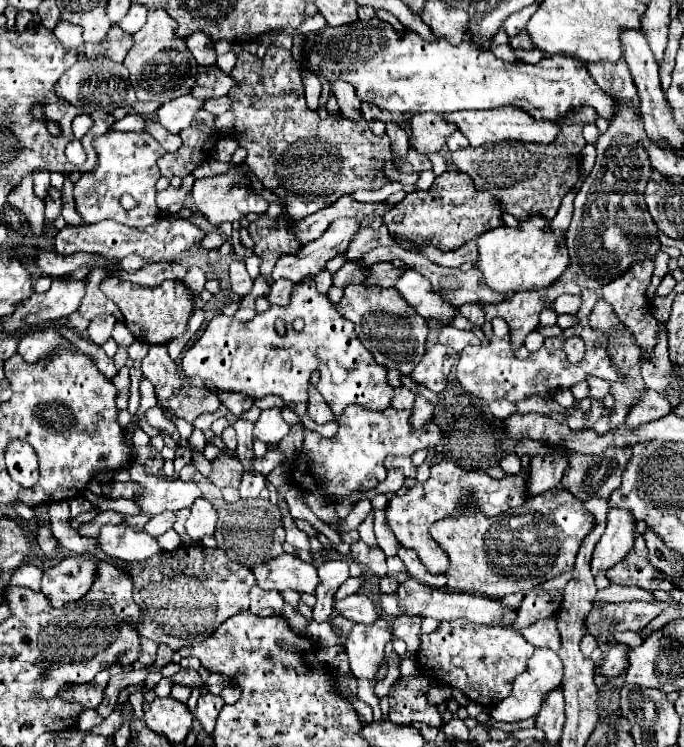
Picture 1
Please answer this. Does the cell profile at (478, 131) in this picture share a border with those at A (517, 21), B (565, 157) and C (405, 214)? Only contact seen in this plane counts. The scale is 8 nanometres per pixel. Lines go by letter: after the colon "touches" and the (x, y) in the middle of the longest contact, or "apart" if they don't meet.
A: apart
B: touches (519, 140)
C: apart

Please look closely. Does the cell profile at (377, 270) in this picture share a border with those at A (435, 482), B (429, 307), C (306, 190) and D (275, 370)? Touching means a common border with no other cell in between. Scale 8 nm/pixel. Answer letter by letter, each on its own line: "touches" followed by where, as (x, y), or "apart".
A: apart
B: touches (398, 277)
C: apart
D: apart

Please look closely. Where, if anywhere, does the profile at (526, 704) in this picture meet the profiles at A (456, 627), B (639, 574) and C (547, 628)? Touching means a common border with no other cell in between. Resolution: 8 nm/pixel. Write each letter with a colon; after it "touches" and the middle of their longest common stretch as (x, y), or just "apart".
A: touches (514, 679)
B: apart
C: touches (546, 647)

